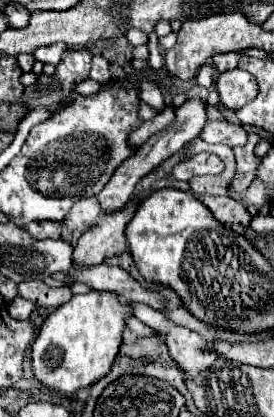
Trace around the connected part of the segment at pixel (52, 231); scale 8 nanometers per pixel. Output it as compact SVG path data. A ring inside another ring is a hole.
M30 222L26 226L26 230L42 240L42 238L60 238L60 228L62 228L62 222Z

